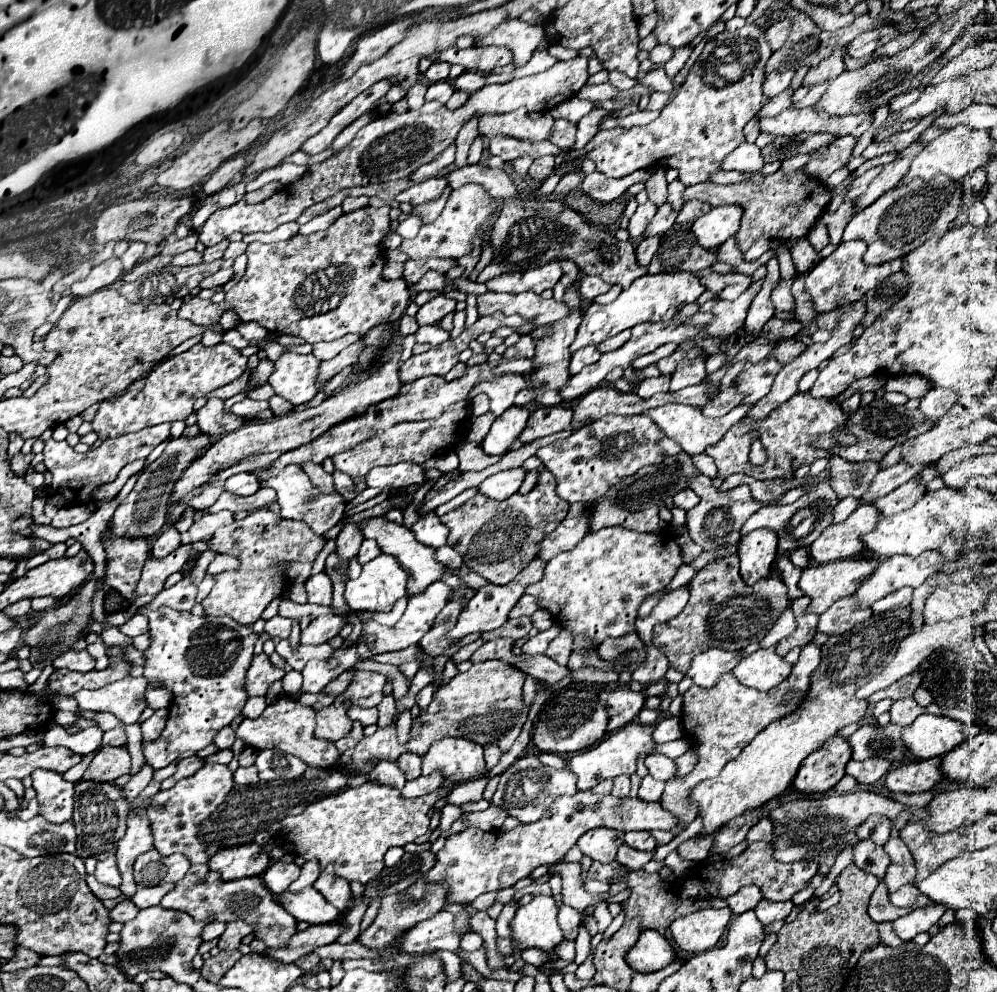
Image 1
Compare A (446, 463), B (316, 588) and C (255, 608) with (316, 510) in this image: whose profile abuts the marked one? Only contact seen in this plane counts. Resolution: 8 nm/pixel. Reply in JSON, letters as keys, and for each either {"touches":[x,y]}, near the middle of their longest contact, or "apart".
{"A":"apart","B":"apart","C":{"touches":[304,523]}}

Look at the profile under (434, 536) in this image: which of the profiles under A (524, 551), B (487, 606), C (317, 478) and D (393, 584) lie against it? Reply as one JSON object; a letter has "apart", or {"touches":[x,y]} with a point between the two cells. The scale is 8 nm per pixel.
{"A":{"touches":[446,527]},"B":"apart","C":"apart","D":"apart"}

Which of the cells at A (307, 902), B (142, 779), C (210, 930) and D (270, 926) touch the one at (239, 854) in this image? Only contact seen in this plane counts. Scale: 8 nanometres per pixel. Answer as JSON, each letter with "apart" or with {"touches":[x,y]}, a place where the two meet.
{"A":"apart","B":"apart","C":"apart","D":{"touches":[230,880]}}

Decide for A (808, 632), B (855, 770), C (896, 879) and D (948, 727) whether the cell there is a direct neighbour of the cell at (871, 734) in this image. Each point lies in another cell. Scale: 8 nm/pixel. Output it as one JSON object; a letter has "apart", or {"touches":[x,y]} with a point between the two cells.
{"A":"apart","B":{"touches":[872,757]},"C":"apart","D":{"touches":[903,742]}}

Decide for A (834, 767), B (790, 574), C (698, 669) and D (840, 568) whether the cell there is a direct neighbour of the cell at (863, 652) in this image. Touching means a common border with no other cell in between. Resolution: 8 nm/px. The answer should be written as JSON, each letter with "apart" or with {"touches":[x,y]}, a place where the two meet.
{"A":{"touches":[808,755]},"B":"apart","C":"apart","D":"apart"}

